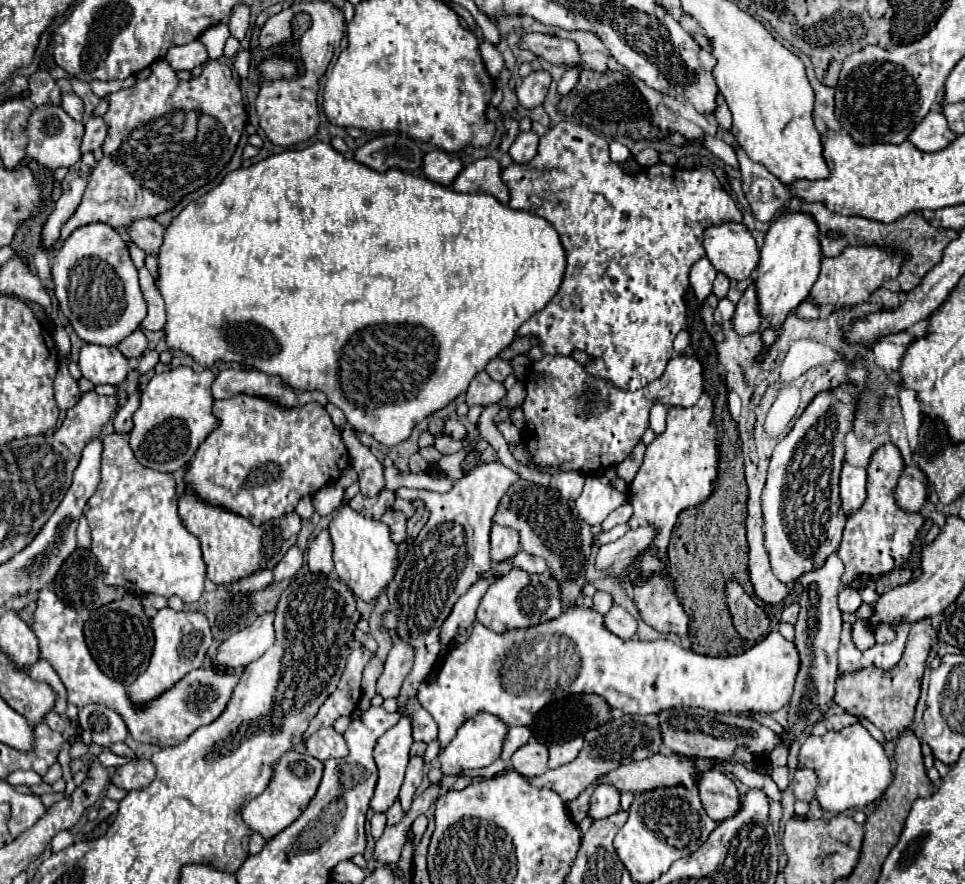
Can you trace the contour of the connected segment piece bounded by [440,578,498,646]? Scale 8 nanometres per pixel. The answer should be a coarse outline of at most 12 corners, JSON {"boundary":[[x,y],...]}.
{"boundary":[[480,578],[452,608],[442,624],[444,646],[460,626],[472,626],[476,608],[498,578]]}

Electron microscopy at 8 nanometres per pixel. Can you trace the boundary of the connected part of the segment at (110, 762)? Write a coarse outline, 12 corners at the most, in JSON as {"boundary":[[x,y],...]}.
{"boundary":[[102,750],[99,760],[106,767],[126,764],[131,759]]}

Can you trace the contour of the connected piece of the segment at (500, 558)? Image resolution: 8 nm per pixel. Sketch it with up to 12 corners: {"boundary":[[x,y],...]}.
{"boundary":[[494,524],[490,532],[492,562],[510,560],[520,550],[520,536]]}

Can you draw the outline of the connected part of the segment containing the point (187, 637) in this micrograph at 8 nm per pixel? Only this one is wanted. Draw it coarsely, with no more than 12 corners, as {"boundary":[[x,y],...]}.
{"boundary":[[162,608],[154,652],[128,688],[136,706],[198,668],[212,644],[204,612]]}

